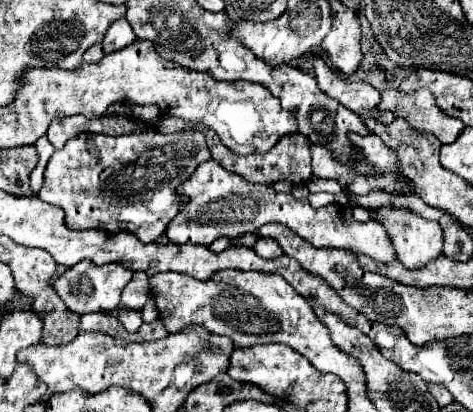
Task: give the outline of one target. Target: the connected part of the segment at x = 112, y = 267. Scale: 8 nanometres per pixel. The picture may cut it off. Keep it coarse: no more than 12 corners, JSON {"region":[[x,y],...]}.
{"region":[[81,261],[55,291],[83,315],[115,311],[133,271]]}

